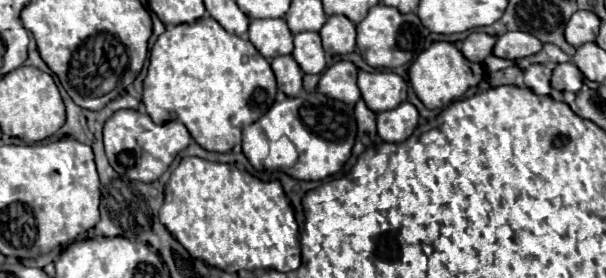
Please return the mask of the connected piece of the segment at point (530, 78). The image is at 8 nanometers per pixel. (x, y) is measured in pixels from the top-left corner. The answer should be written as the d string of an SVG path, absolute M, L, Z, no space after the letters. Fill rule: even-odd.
M532 64L524 70L524 84L536 94L550 94L552 92L550 76L552 76L552 72L546 66Z

